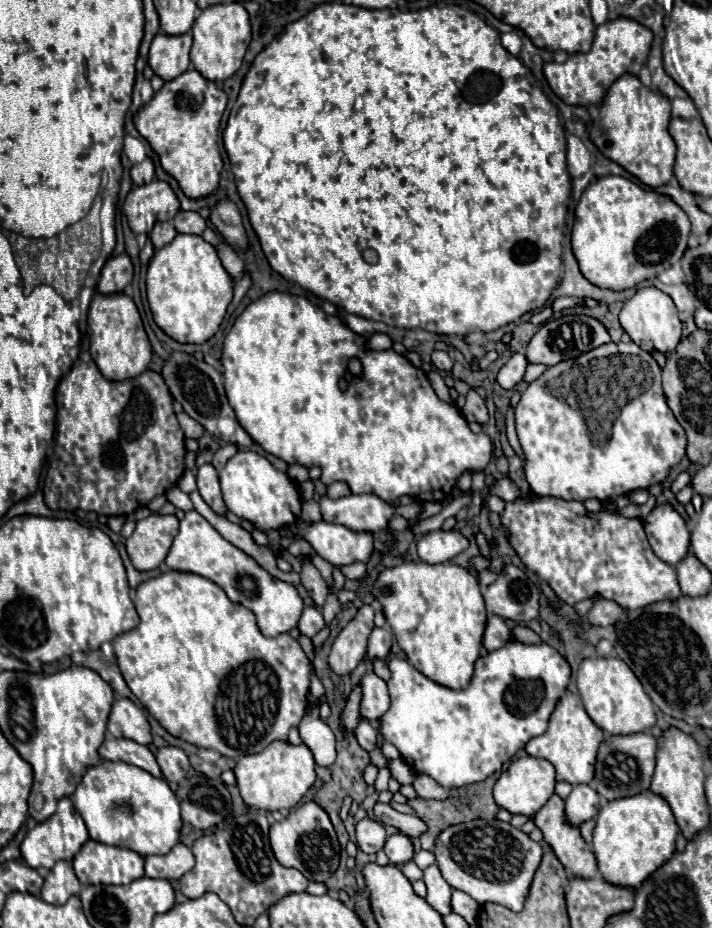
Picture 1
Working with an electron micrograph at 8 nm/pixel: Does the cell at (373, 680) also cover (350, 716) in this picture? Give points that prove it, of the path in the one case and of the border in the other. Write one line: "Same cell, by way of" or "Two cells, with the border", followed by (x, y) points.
Two cells, with the border (359, 684), (361, 685), (363, 693), (360, 705), (360, 713), (363, 718)

